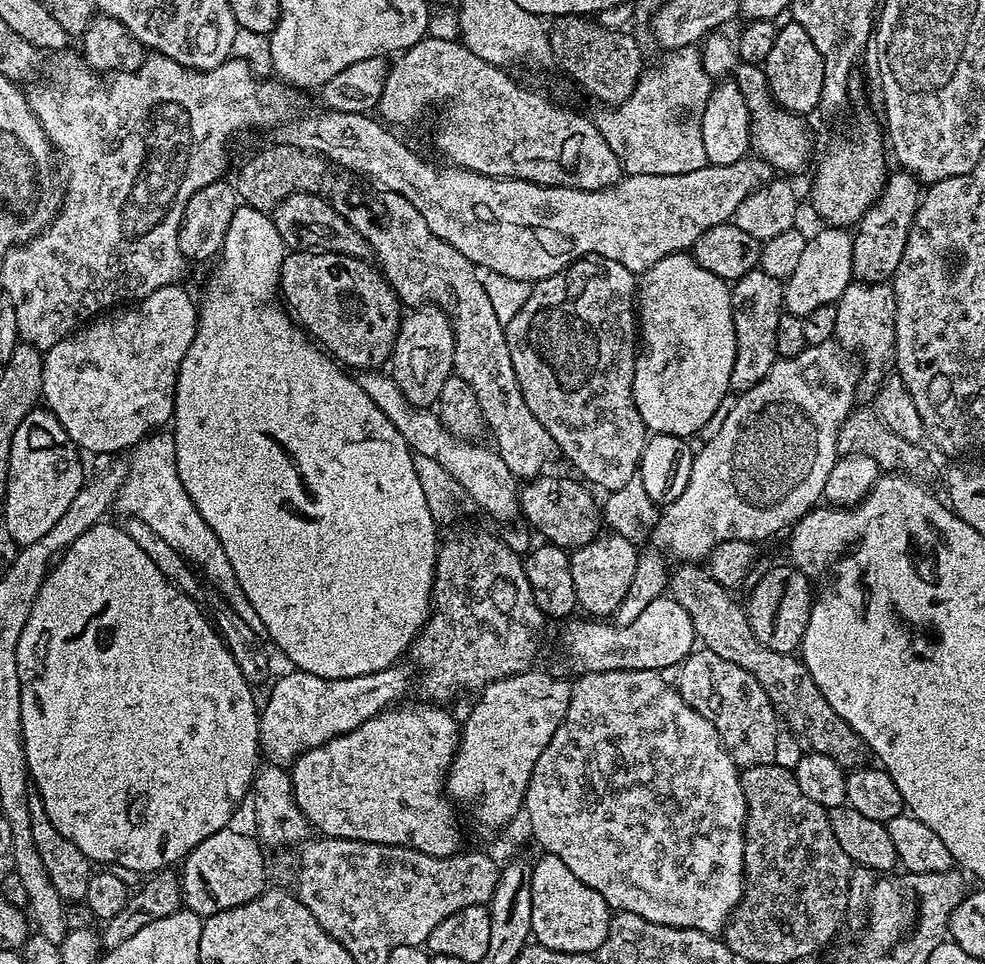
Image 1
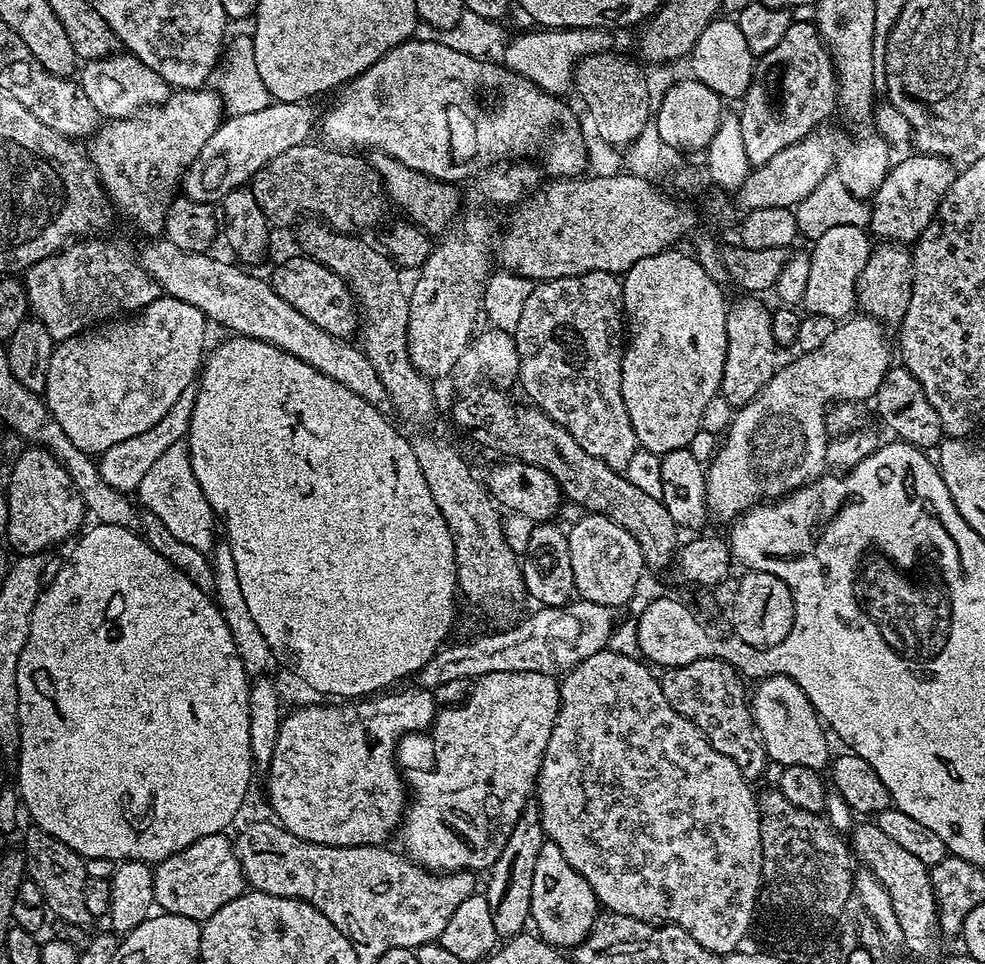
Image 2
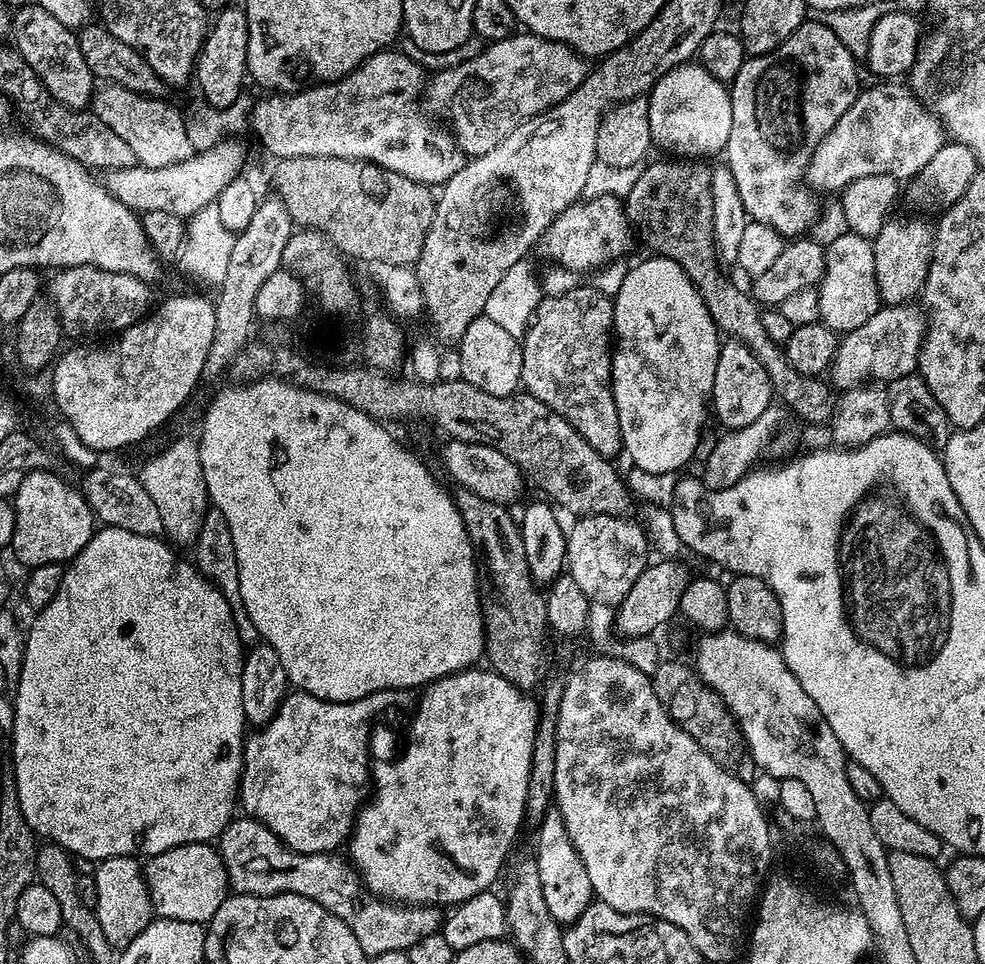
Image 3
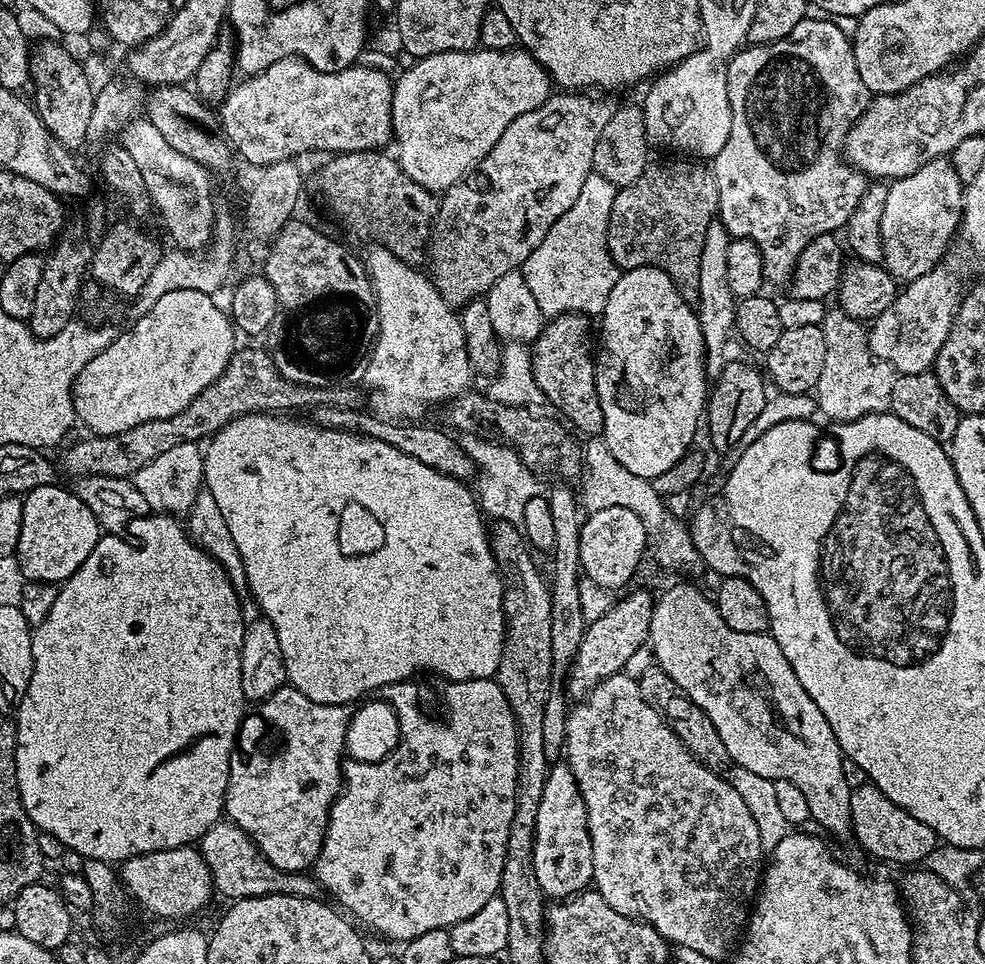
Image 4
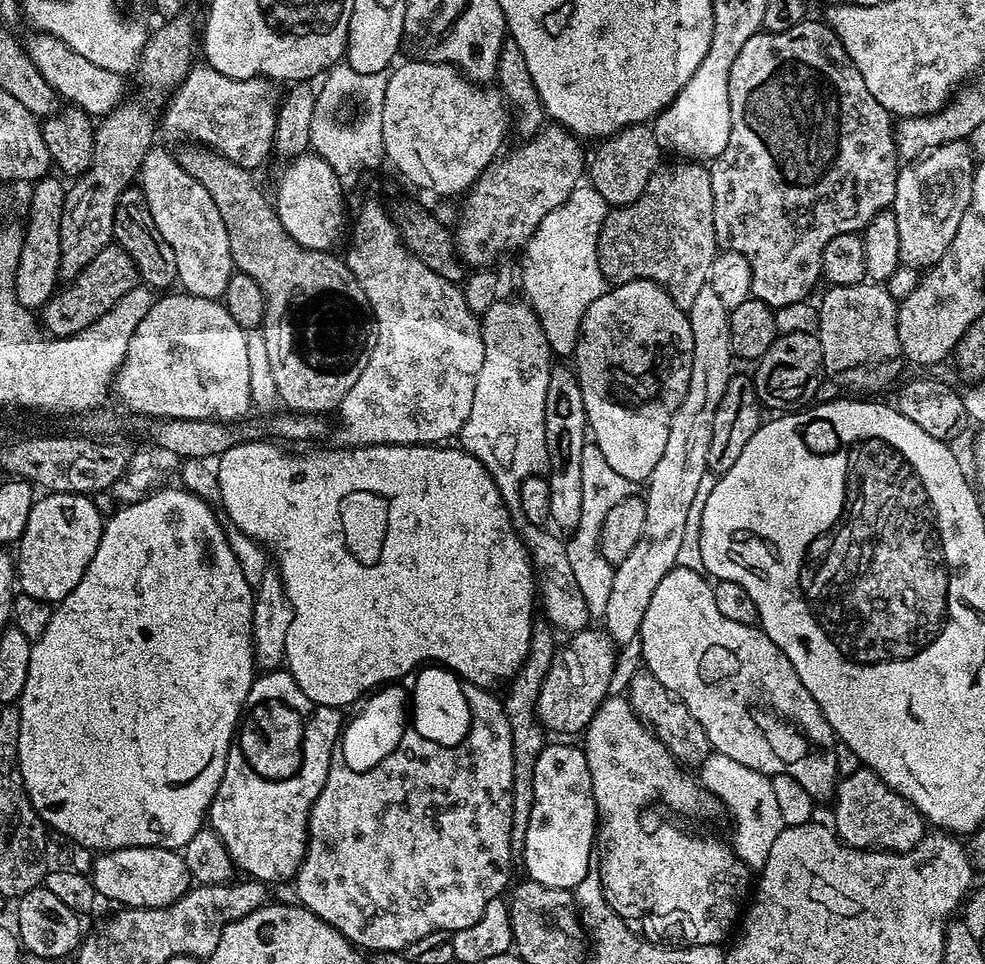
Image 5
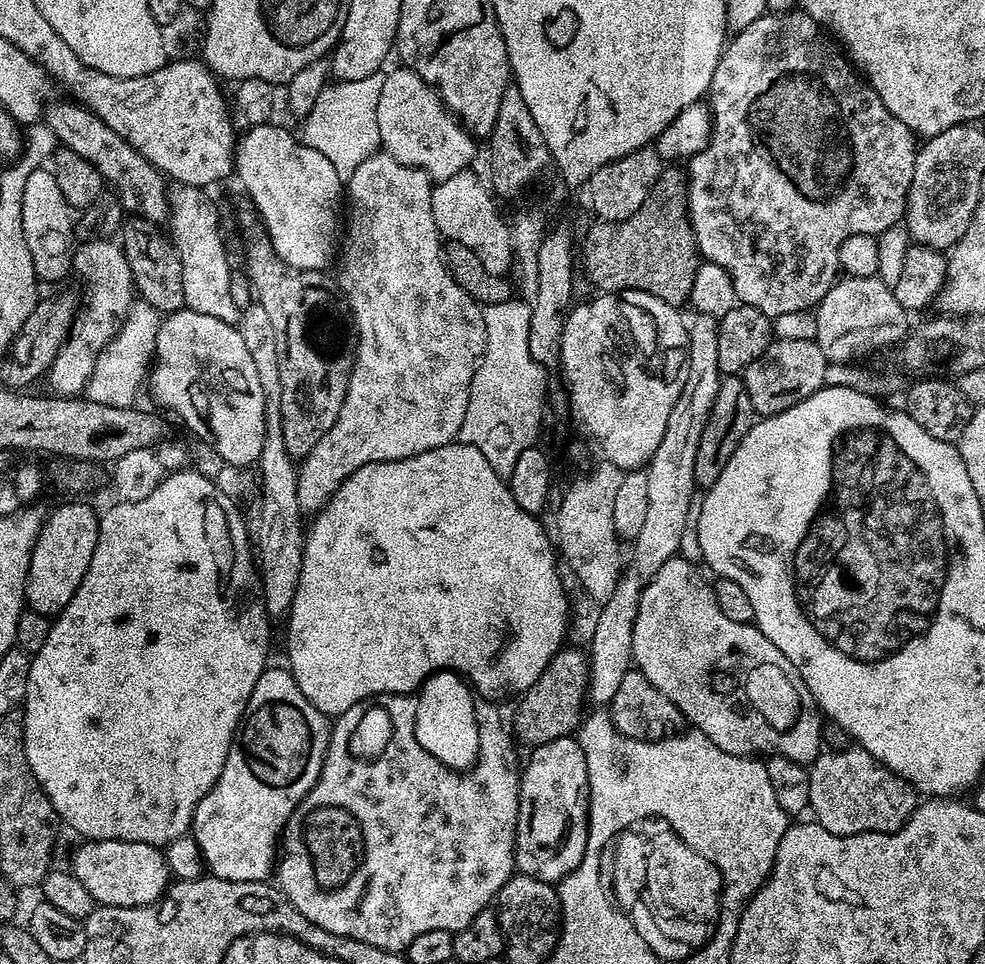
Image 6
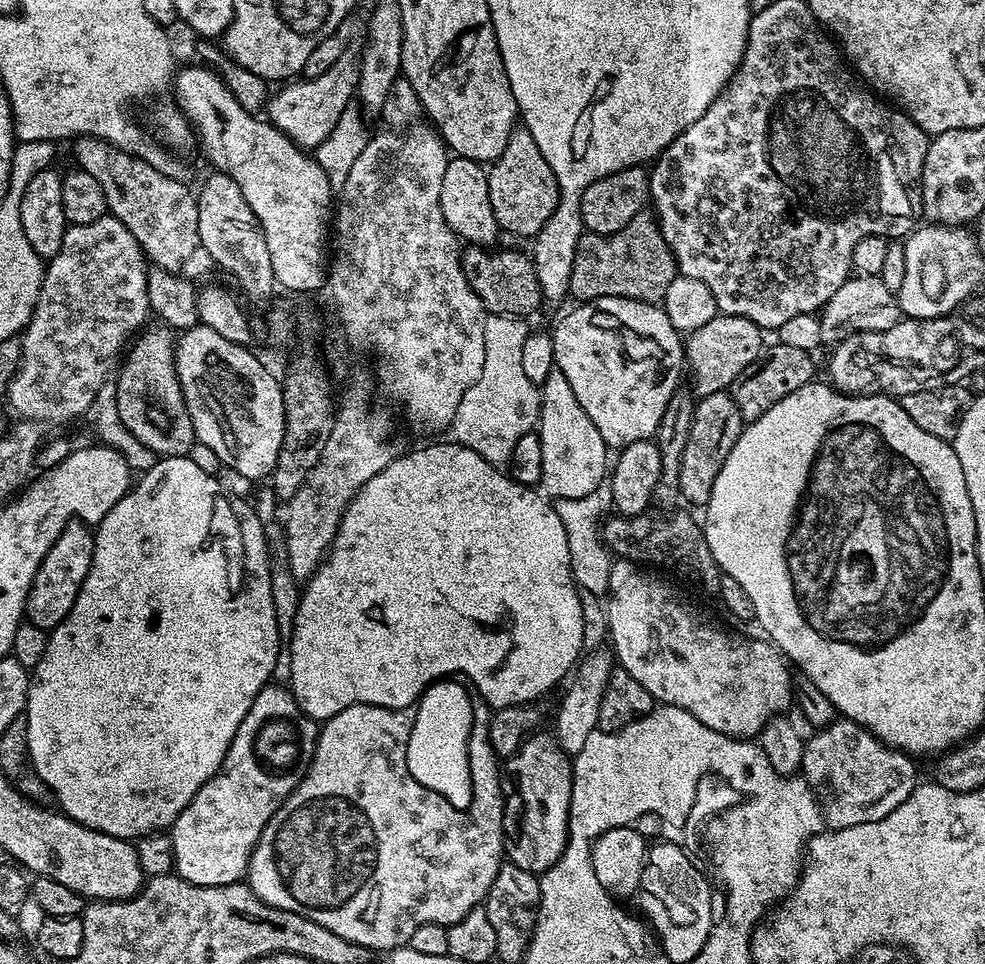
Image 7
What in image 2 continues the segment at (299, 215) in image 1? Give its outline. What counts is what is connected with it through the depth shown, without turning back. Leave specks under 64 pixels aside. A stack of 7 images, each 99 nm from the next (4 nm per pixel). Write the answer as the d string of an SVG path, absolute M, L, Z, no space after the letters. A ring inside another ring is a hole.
M304 218L299 221L300 233L296 240L301 244L303 251L320 264L325 264L334 274L341 276L352 289L352 294L359 305L358 312L362 317L362 347L370 366L378 370L378 378L384 386L387 399L392 399L400 416L408 424L420 424L420 427L407 433L408 444L412 448L414 458L418 458L418 470L426 478L426 486L430 486L430 494L434 497L434 506L442 510L442 518L446 518L446 526L454 542L456 555L456 582L461 593L468 595L469 600L481 612L492 620L508 619L516 622L521 619L520 611L524 608L526 593L524 591L524 569L518 559L518 552L508 545L508 536L504 533L504 524L500 521L501 509L488 493L487 487L472 473L472 468L460 457L459 452L450 441L440 436L434 429L429 428L428 421L432 418L432 411L436 408L436 400L432 397L432 388L429 377L417 371L410 362L408 353L408 323L410 322L410 306L406 295L406 288L400 285L401 269L397 267L391 256L385 254L379 247L359 240L360 236L347 232L338 232L331 225L320 218Z

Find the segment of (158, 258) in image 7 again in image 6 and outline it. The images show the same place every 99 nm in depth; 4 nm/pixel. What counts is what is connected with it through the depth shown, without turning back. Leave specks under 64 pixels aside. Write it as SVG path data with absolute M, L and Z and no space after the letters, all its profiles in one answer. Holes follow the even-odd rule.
M60 100L57 104L49 103L44 110L43 123L48 124L50 130L54 130L57 141L63 147L81 154L82 158L103 174L105 181L111 187L115 186L117 201L127 213L138 215L155 224L163 223L170 214L167 198L168 184L163 173L157 171L121 136L114 134L114 130L110 130L110 126L106 126L106 122L99 120L90 109L78 102L71 103L66 100Z

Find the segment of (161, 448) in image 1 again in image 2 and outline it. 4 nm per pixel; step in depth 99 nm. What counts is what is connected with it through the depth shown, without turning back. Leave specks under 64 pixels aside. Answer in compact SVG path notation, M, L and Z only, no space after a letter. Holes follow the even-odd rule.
M184 440L174 442L168 450L159 455L154 466L142 478L138 489L139 503L149 512L153 512L162 520L163 525L172 534L196 550L211 553L218 543L218 517L213 512L210 502L206 502L206 494L202 494L202 486L198 486L198 478L194 478L194 470L190 466L190 454Z

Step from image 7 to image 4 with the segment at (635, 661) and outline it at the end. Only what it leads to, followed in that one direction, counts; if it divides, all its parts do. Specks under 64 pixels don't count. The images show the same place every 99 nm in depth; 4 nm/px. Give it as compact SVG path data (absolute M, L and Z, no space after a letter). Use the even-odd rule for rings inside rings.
M676 584L655 601L651 648L656 655L655 663L670 674L680 689L708 715L710 722L714 722L714 728L726 745L729 761L735 767L754 770L754 774L762 774L762 778L767 780L794 782L806 797L815 823L820 823L832 836L847 837L851 833L850 798L853 788L846 782L846 774L842 774L842 762L846 757L834 738L834 730L830 730L830 722L826 722L814 698L802 690L798 674L794 674L786 654L782 654L782 646L778 646L771 634L742 634L730 630L709 597L707 600L692 584Z

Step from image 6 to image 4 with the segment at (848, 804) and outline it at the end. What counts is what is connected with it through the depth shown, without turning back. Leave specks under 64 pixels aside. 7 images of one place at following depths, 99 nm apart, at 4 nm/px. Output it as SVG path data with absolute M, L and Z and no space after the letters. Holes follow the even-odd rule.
M869 782L860 788L853 788L850 798L851 835L876 860L889 860L892 864L916 866L927 861L928 856L938 846L938 837L926 822L918 822L914 814L906 814L902 806L890 802L882 790Z

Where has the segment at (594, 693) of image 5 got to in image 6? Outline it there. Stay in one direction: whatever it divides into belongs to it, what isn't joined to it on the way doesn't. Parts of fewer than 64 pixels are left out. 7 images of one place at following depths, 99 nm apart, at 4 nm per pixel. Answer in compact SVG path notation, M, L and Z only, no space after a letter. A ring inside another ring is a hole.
M565 646L556 653L553 660L542 670L538 682L530 686L515 701L516 713L510 716L510 728L521 745L535 746L554 742L554 738L572 736L582 723L588 694L588 658L571 646Z

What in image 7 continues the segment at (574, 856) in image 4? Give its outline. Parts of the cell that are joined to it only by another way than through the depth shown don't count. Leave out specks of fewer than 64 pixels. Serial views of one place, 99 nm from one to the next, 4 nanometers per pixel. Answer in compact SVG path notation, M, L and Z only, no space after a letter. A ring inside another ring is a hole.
M537 730L520 743L514 755L507 757L502 768L502 780L506 785L504 802L504 850L507 863L527 872L544 872L562 854L568 845L568 815L572 798L572 760L557 742L551 731Z

